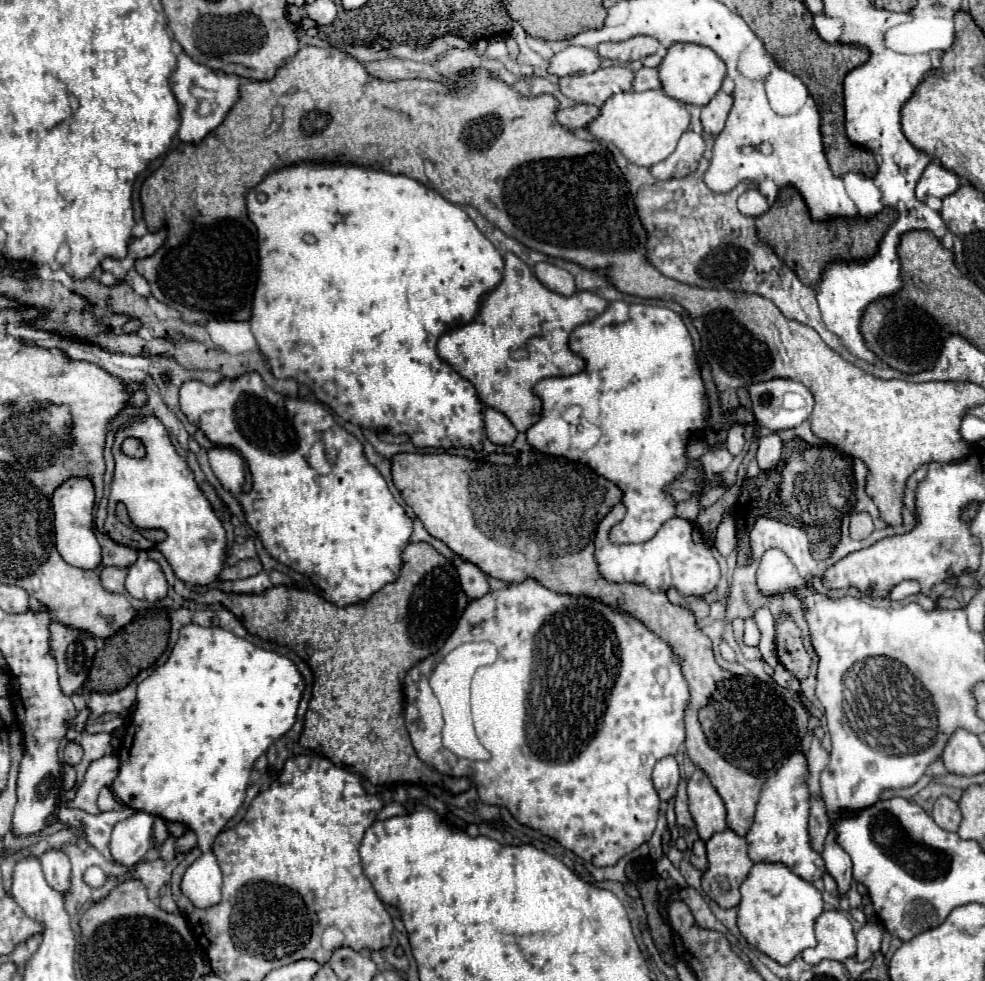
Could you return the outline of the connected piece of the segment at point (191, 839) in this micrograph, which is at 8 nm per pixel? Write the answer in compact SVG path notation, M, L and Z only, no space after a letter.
M186 830L182 836L176 838L176 854L186 854L196 846L196 834L192 830Z

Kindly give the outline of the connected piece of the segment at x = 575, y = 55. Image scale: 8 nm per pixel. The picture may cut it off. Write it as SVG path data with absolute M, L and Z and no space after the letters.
M568 46L566 50L554 54L554 58L550 60L550 72L556 76L590 74L590 72L596 72L600 64L602 64L602 58L594 48Z

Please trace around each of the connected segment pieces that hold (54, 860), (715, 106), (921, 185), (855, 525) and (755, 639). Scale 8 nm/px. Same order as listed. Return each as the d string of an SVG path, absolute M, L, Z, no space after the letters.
M50 848L42 854L40 862L42 862L42 870L44 870L48 884L54 890L66 894L70 890L70 860L66 852Z
M720 90L706 106L702 106L702 126L706 134L716 136L722 132L732 104L734 104L732 94L726 94Z
M932 160L926 166L926 170L924 170L924 174L916 186L916 198L922 202L930 196L946 198L952 192L956 192L958 186L960 186L958 176L952 170L946 170L938 160Z
M866 512L854 514L854 516L850 518L850 536L852 536L854 540L864 540L864 538L868 538L868 536L872 534L872 530L874 530L872 518L870 518Z
M750 618L746 620L746 630L744 630L744 644L746 646L758 646L760 642L760 630L756 626L756 622Z

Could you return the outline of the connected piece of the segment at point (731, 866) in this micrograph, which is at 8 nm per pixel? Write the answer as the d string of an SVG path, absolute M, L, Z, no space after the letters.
M726 828L724 832L714 834L708 842L706 842L706 852L708 852L708 870L702 876L702 888L704 892L718 902L718 906L722 908L734 908L740 902L740 884L746 880L750 868L754 866L754 862L748 858L748 844L744 836L738 836L734 830Z

